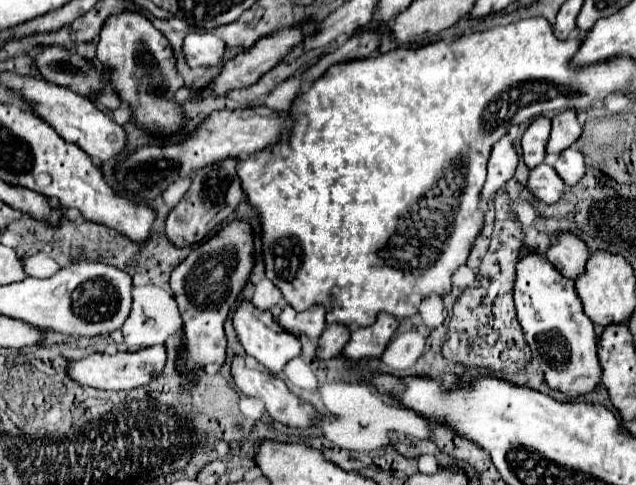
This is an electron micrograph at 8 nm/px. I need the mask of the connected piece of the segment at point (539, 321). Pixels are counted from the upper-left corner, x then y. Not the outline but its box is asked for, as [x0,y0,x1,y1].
[514,248,602,396]

